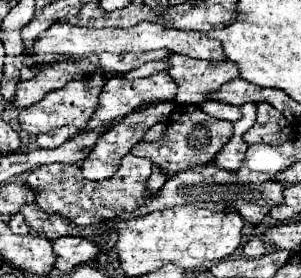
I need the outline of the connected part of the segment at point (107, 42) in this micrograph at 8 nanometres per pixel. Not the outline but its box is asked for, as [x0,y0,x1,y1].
[28,23,226,65]

